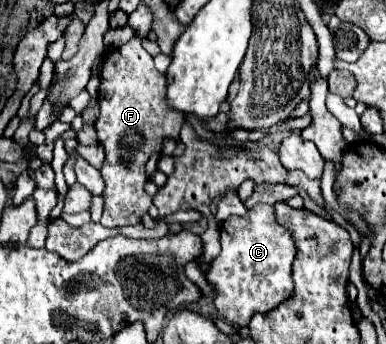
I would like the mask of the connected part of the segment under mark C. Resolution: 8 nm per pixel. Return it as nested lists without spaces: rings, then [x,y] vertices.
[[[257,204],[243,218],[227,218],[221,228],[221,254],[213,260],[207,280],[217,288],[215,308],[219,316],[235,326],[249,326],[253,314],[275,310],[293,294],[291,268],[297,246],[291,232],[275,220],[275,210],[269,204]]]

